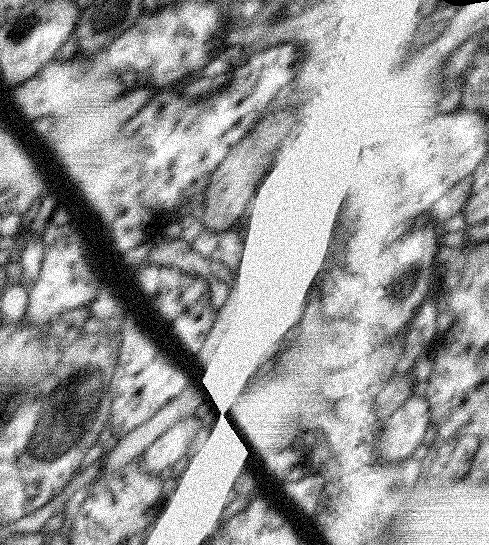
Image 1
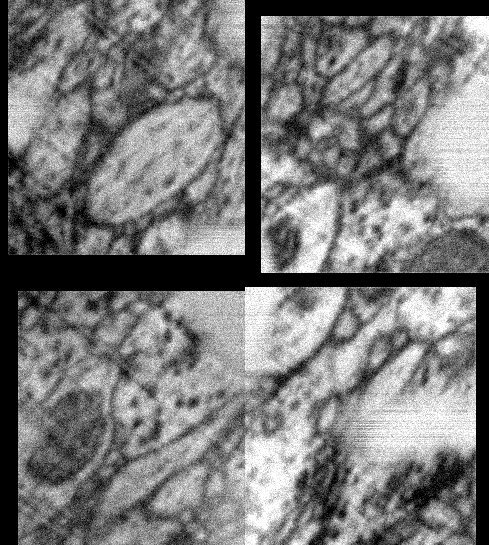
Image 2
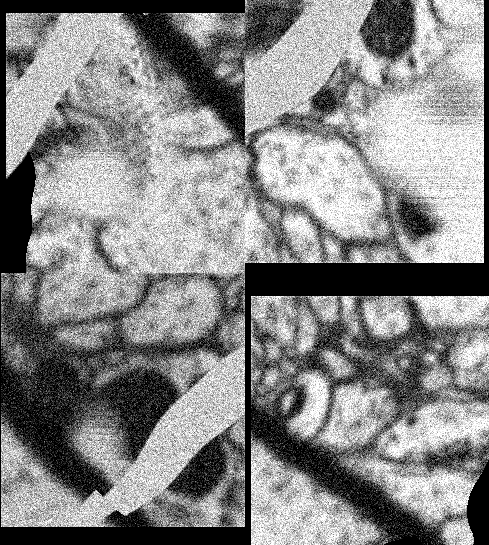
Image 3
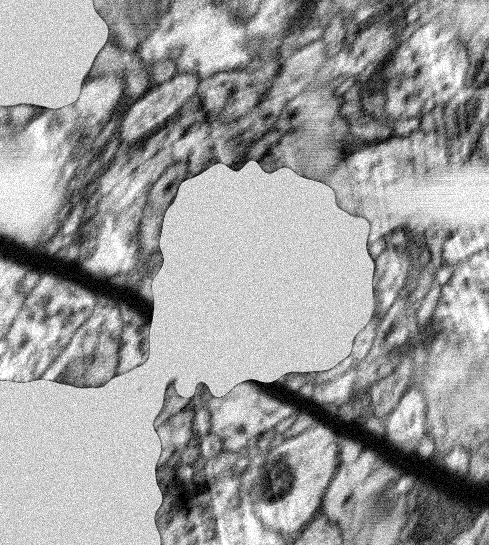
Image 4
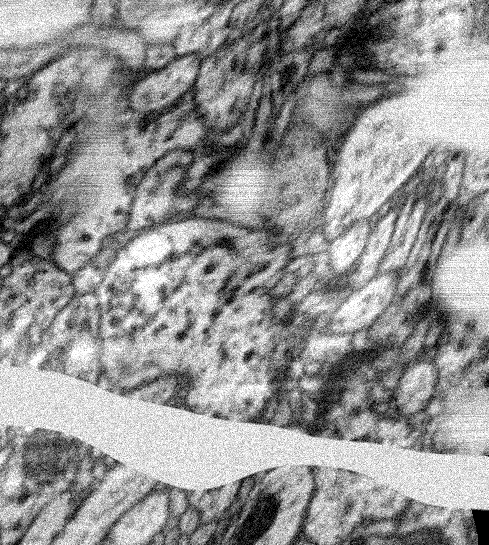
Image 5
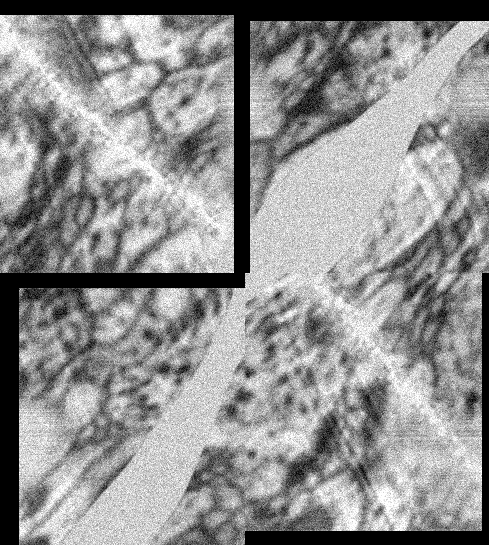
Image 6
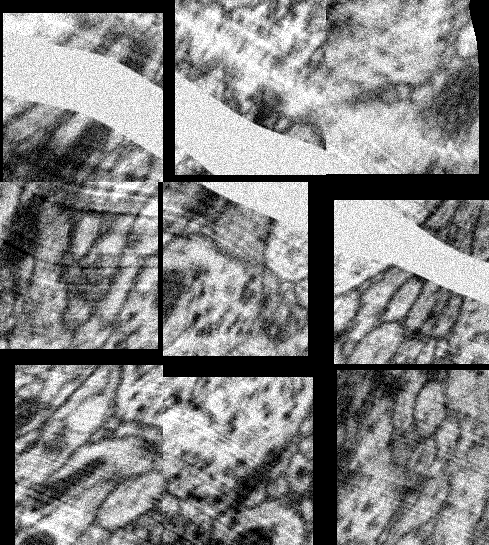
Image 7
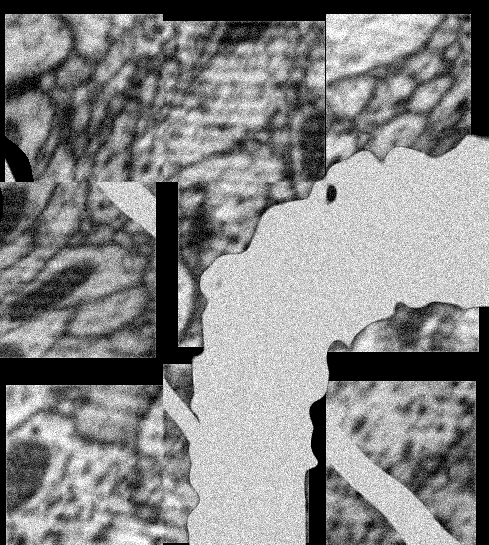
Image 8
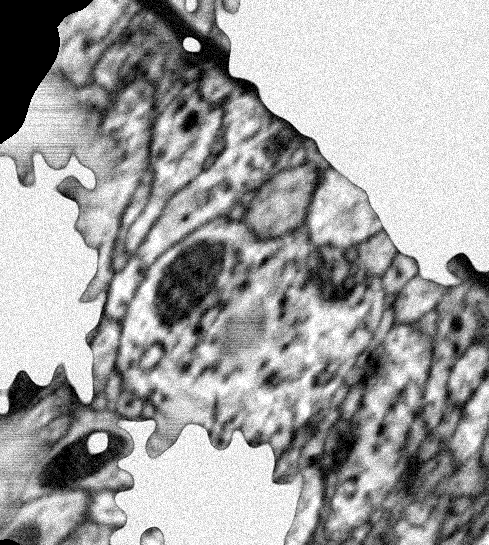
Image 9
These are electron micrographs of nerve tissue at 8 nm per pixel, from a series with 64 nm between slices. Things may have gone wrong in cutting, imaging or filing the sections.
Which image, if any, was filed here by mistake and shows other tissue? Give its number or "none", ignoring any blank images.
3

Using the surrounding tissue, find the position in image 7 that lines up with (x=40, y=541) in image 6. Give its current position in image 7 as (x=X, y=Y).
(x=49, y=534)

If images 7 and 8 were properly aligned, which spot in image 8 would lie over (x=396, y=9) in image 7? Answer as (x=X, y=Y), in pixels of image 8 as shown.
(x=247, y=60)

